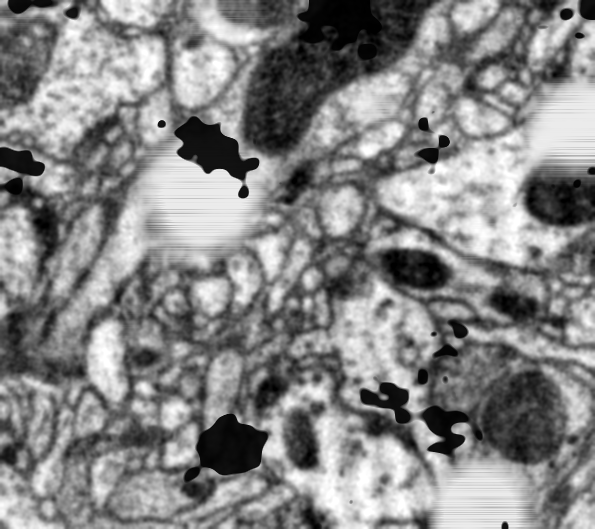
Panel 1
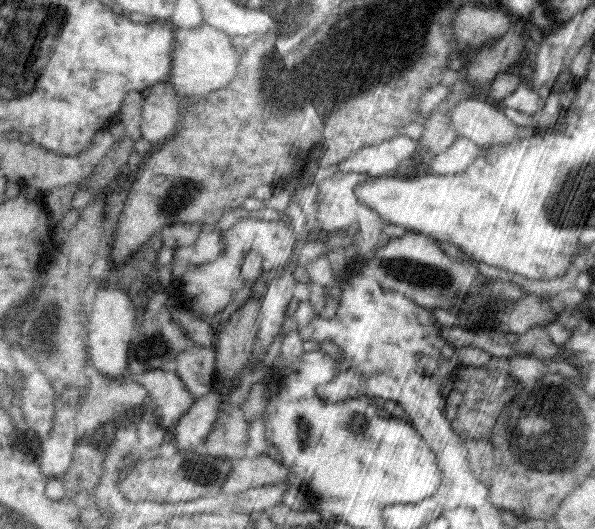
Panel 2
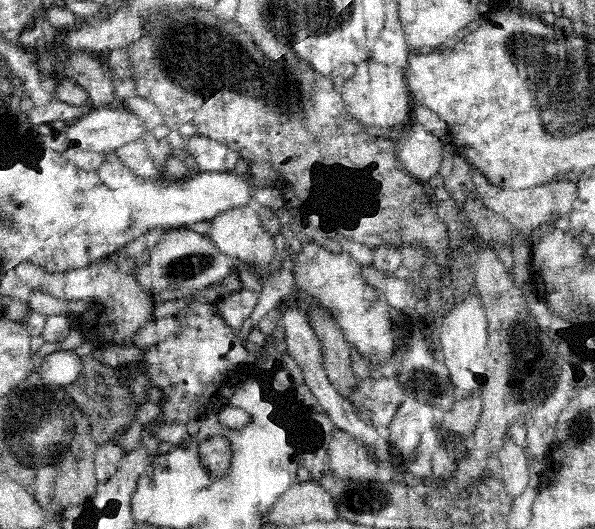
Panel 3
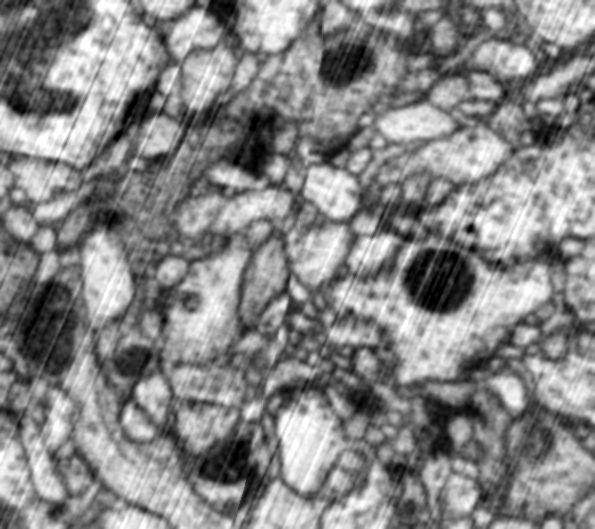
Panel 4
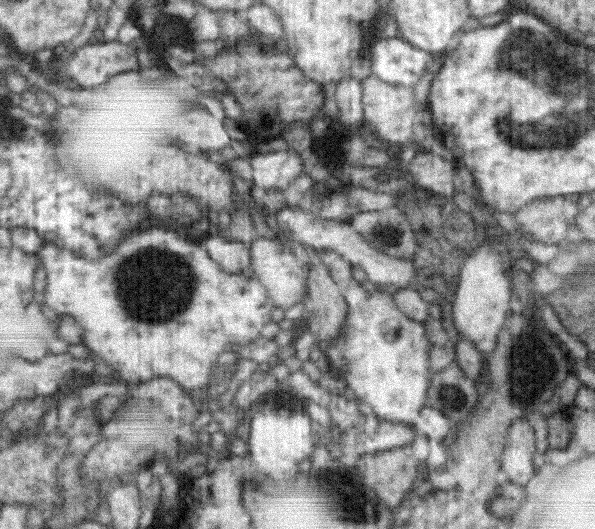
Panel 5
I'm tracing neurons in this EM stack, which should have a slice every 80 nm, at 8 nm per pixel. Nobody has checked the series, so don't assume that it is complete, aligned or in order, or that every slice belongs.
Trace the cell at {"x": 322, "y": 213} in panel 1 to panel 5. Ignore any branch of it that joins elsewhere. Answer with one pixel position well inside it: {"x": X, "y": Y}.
{"x": 280, "y": 270}

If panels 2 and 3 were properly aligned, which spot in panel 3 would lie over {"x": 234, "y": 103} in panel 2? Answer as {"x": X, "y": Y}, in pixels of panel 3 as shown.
{"x": 346, "y": 131}

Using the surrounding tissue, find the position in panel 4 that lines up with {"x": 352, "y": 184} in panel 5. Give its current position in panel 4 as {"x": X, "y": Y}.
{"x": 236, "y": 158}

